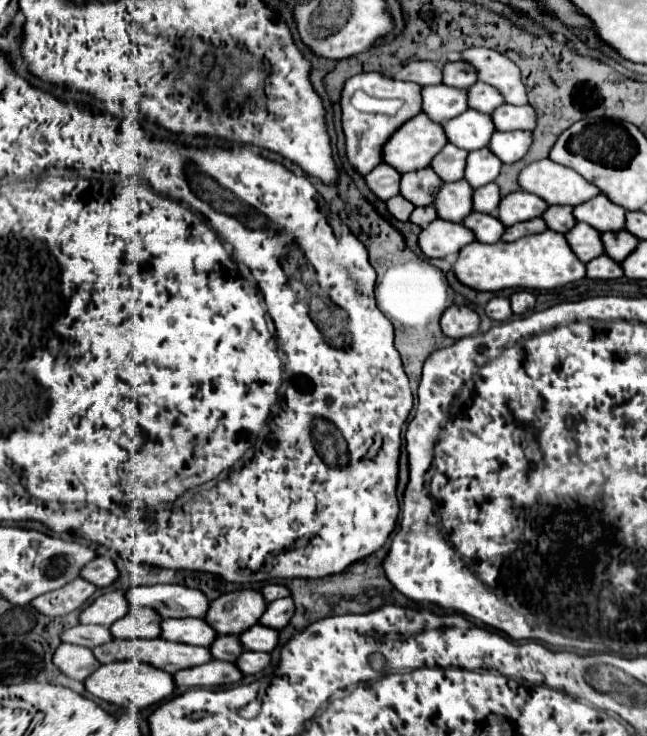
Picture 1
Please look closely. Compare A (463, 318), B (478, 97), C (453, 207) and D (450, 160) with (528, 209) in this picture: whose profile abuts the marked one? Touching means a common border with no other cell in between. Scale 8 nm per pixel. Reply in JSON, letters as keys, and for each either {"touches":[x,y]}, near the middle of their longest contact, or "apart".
{"A":"apart","B":"apart","C":"apart","D":"apart"}

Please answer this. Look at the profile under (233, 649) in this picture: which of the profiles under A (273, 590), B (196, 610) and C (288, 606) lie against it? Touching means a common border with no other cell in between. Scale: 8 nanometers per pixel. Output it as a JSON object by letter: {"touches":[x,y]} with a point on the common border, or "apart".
{"A":"apart","B":"apart","C":"apart"}

